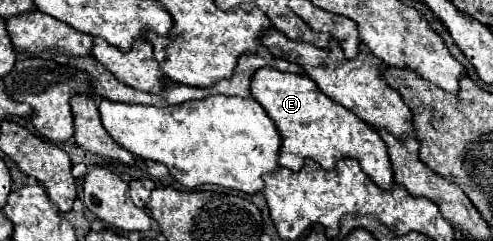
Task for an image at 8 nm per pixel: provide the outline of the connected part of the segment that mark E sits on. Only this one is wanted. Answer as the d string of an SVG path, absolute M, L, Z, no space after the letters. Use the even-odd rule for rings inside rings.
M263 67L261 71L257 71L257 75L253 75L253 97L261 103L261 107L279 129L279 135L283 139L283 147L279 153L281 167L299 171L305 159L313 159L329 171L341 159L357 159L363 173L369 175L371 181L381 189L391 191L395 187L387 145L379 137L379 133L355 113L327 97L311 77L281 73L277 69Z

